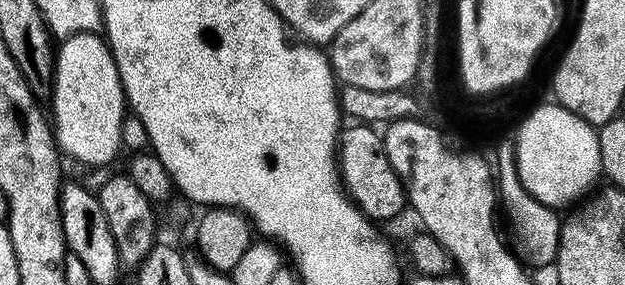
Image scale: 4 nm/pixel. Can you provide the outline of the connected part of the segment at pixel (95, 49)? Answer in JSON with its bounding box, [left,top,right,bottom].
[49,32,127,166]

